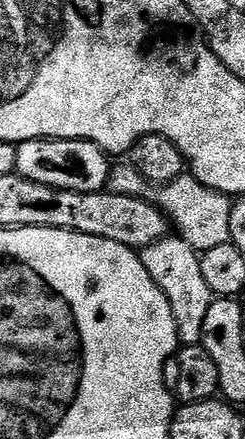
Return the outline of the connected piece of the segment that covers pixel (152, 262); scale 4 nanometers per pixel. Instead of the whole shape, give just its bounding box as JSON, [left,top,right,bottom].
[140,235,216,345]

